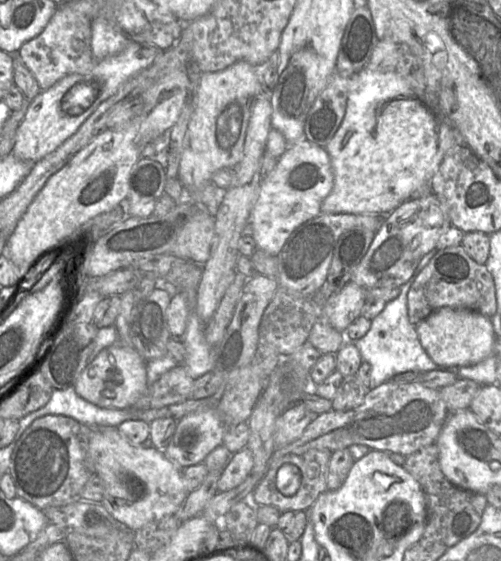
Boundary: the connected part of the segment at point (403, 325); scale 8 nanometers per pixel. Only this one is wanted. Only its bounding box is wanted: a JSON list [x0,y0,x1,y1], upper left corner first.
[352,248,441,391]

